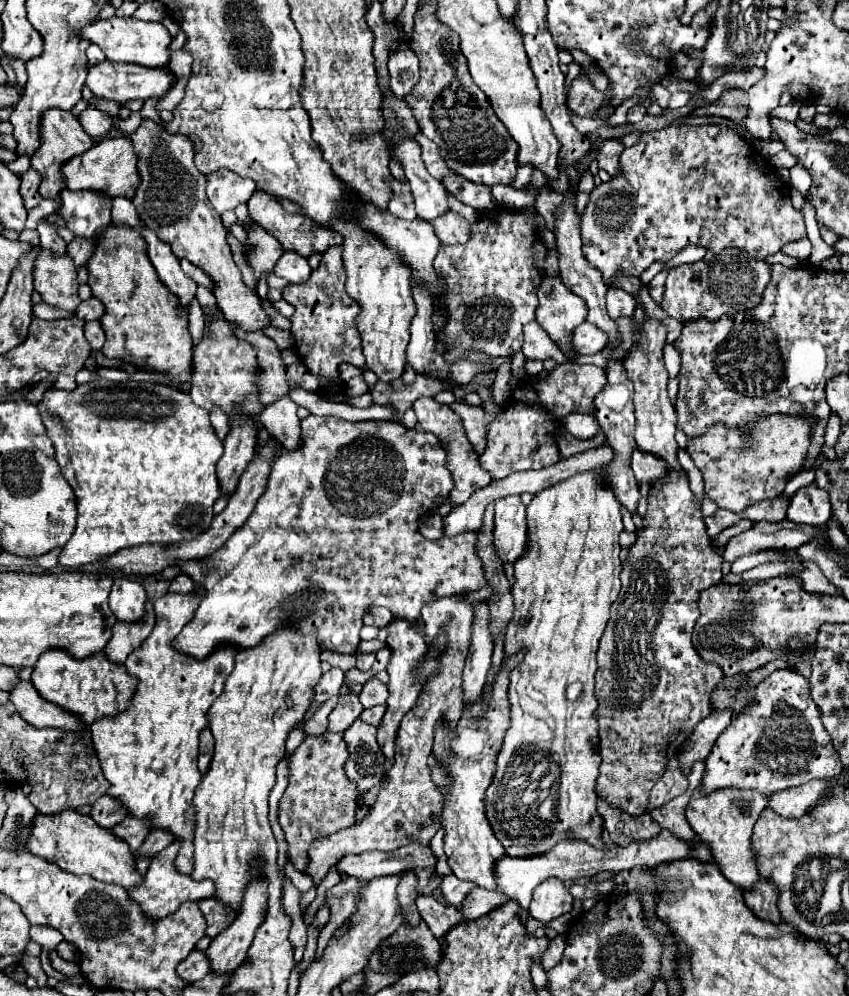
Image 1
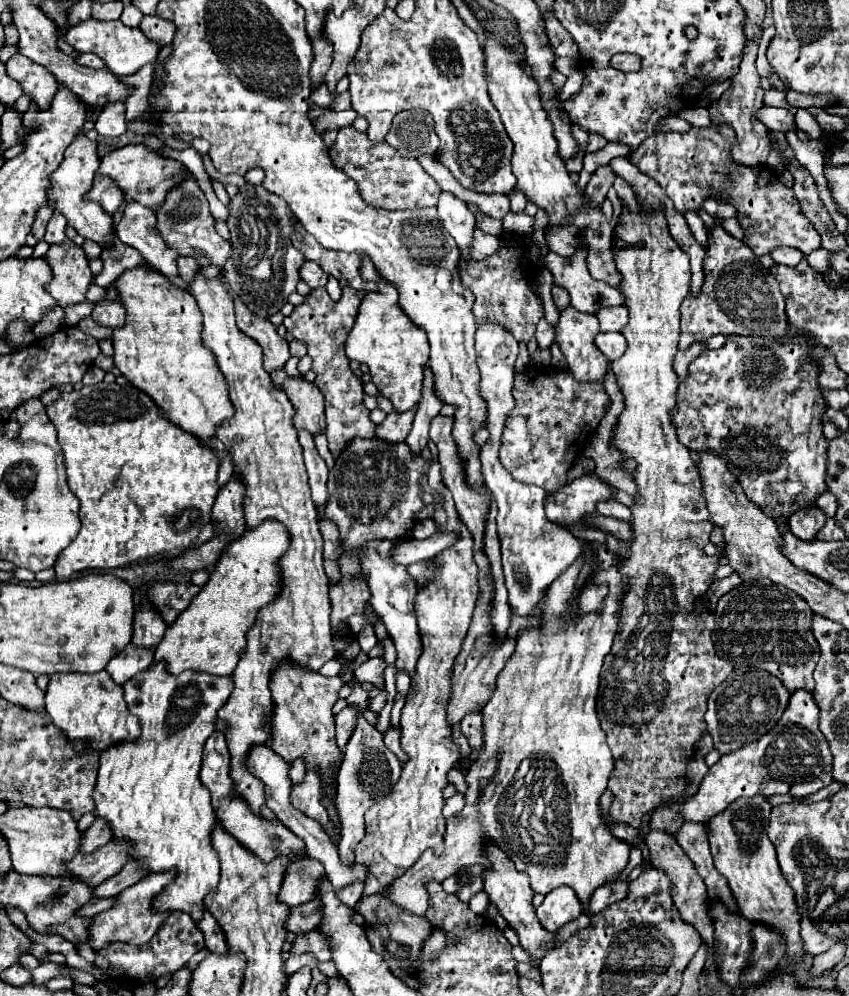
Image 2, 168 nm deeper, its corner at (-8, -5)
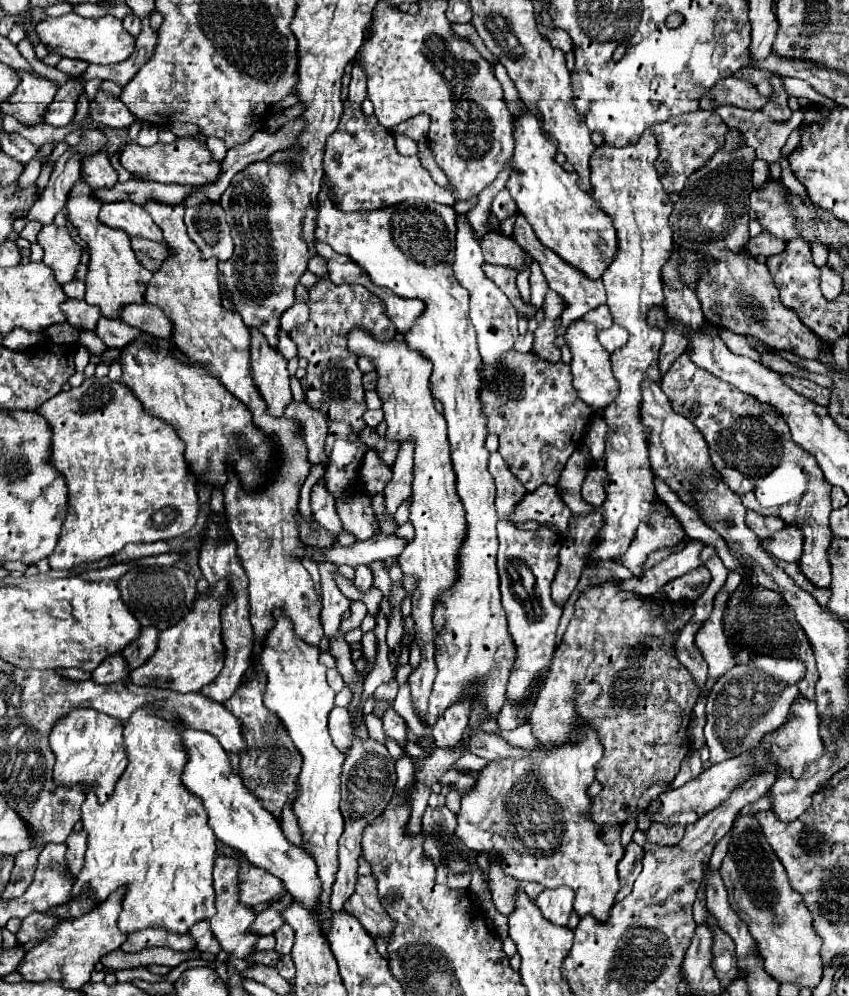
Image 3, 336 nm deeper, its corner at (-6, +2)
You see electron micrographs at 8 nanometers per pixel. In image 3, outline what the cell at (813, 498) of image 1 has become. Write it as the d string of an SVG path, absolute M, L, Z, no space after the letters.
M787 527L785 531L759 541L761 547L779 561L795 563L797 555L801 555L801 531L797 531L797 527Z

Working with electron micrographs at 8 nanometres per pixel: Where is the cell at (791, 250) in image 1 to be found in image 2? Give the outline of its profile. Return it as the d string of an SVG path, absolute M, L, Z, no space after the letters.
M777 248L773 254L771 254L771 258L777 262L777 264L785 264L785 266L797 266L803 258L805 258L805 254L801 252L801 250L793 250L793 248Z

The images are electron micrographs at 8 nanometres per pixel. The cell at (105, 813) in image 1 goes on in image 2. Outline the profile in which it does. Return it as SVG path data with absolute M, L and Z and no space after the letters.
M95 818L95 822L85 830L83 834L83 850L81 852L93 852L95 848L107 844L113 838L111 824L105 818Z

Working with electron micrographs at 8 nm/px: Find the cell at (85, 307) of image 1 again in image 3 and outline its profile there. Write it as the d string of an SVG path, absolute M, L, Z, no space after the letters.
M141 303L133 307L125 307L125 323L139 327L141 331L159 337L159 339L173 339L173 323L167 319L167 315L153 307L151 303Z

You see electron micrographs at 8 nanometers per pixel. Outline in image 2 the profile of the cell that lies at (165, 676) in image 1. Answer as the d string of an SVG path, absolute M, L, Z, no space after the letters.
M161 660L155 666L139 672L135 678L123 684L125 702L141 720L141 736L131 742L119 742L101 752L97 786L93 792L95 814L103 816L111 822L115 838L133 840L137 858L149 872L161 872L177 868L177 878L155 898L153 906L157 910L183 910L189 912L195 920L203 914L203 898L205 894L219 884L219 858L211 846L211 830L213 830L213 806L209 798L209 790L203 786L199 778L201 758L205 740L215 732L215 718L219 706L227 702L233 690L231 676L211 676L195 670L185 670L179 676L167 672L167 664Z

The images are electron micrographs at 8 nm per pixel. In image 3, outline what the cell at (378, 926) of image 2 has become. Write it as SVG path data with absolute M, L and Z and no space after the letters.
M357 875L355 891L345 901L343 909L359 919L359 923L371 933L373 937L383 937L385 941L391 939L393 919L385 915L385 909L381 907L377 899L377 881L373 875Z

